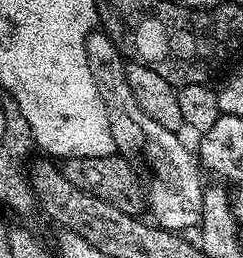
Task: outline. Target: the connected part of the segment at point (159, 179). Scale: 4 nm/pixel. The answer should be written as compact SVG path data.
M101 29L91 31L86 39L88 69L92 69L92 81L100 89L102 108L108 109L108 121L112 125L112 137L117 154L125 155L134 161L146 159L150 166L150 183L148 179L148 211L153 222L166 231L189 232L189 227L197 228L202 221L202 183L203 168L195 152L182 144L182 135L177 131L164 129L164 125L152 121L140 105L128 85L126 76L127 60L122 50L106 36Z

